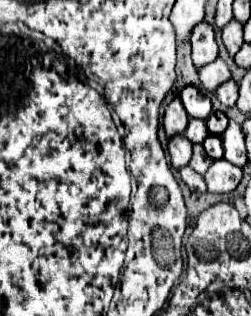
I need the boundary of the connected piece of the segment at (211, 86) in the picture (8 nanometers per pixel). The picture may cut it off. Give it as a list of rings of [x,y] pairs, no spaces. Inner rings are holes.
[[[217,58],[215,62],[211,62],[209,66],[199,70],[199,78],[201,78],[201,84],[203,84],[203,92],[213,94],[221,84],[231,80],[231,72],[229,72],[227,64],[221,58]]]

